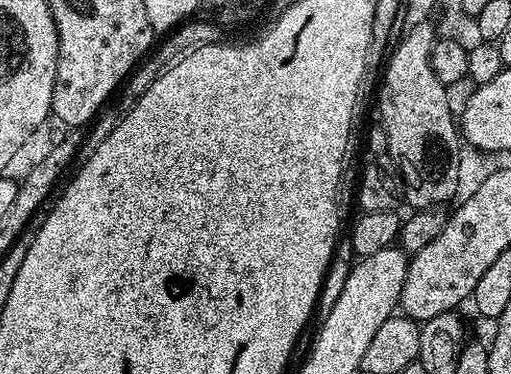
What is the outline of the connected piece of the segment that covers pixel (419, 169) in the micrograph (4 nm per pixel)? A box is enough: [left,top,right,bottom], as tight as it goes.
[379,22,463,210]

